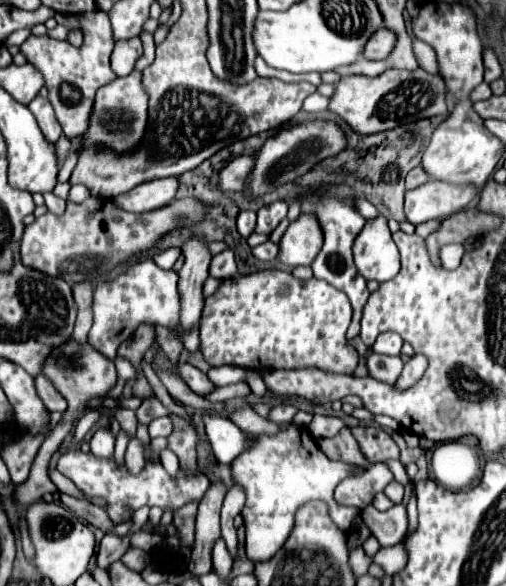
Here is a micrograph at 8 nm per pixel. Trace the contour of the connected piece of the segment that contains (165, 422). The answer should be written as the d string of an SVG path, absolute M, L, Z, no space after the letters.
M169 417L153 419L148 425L148 432L151 435L151 439L155 439L155 437L167 437L167 435L171 435L171 431L173 431L173 425L171 425Z

